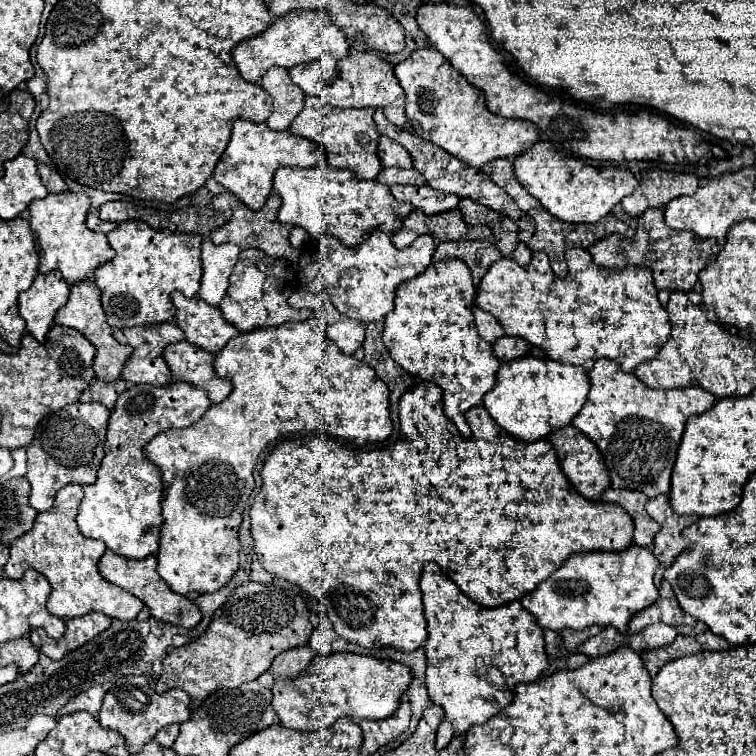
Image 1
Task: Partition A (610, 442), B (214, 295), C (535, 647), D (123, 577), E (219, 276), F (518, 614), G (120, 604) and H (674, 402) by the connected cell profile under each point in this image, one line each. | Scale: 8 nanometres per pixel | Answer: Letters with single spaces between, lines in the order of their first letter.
A H
B E
C F
D
G

